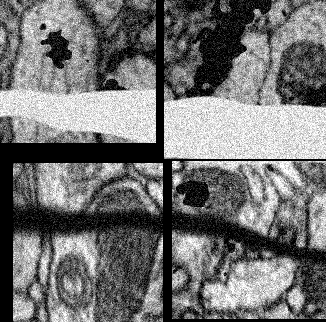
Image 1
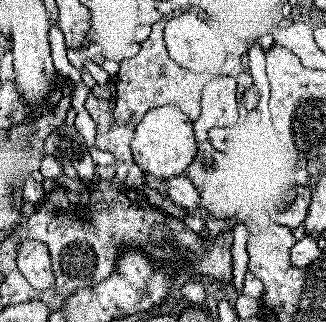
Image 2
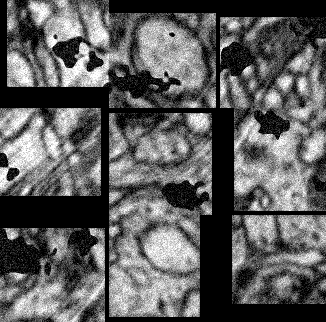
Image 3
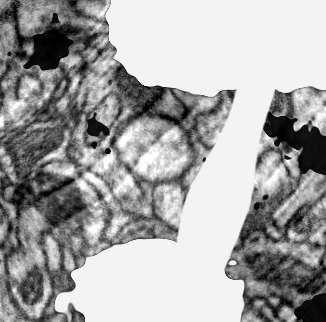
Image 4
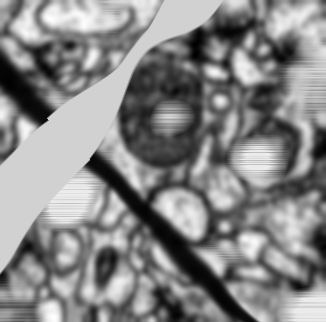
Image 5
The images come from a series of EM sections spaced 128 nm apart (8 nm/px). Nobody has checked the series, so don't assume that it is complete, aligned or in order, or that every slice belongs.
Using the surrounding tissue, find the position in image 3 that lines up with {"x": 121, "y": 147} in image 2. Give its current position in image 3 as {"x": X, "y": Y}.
{"x": 118, "y": 47}

